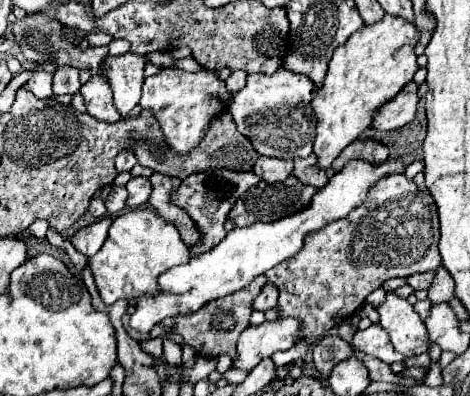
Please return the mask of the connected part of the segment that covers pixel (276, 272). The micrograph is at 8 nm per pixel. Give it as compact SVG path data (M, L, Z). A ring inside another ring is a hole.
M393 174L379 180L365 204L347 218L327 224L305 238L303 250L265 272L279 288L281 316L293 316L303 322L303 334L311 342L333 328L335 318L349 318L365 296L381 288L389 278L407 278L407 274L433 272L441 266L439 256L439 214L429 190L419 190L405 174Z

